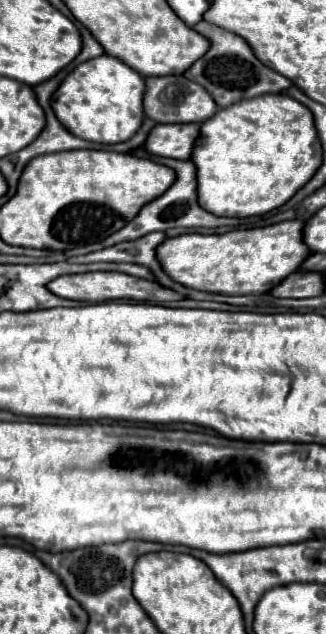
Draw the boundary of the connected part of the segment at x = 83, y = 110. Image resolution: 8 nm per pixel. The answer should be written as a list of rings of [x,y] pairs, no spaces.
[[[100,55],[80,63],[58,87],[52,107],[60,123],[80,139],[114,145],[128,141],[140,129],[144,115],[144,77],[116,57]]]

